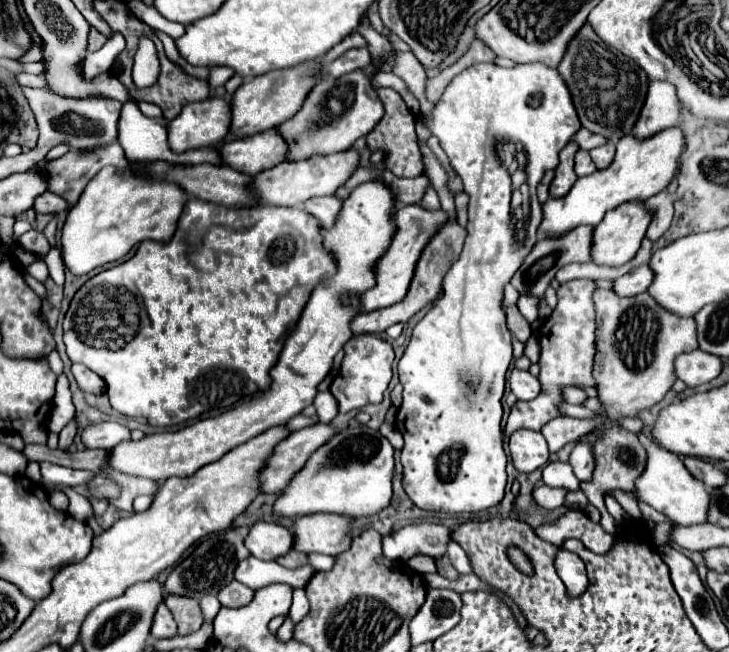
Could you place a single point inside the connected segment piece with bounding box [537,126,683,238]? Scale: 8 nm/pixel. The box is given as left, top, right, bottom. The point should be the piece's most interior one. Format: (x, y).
(641, 168)

